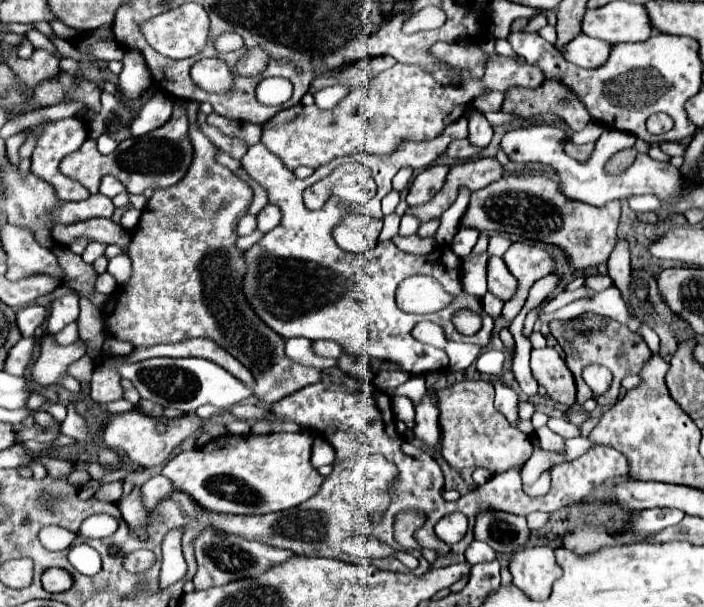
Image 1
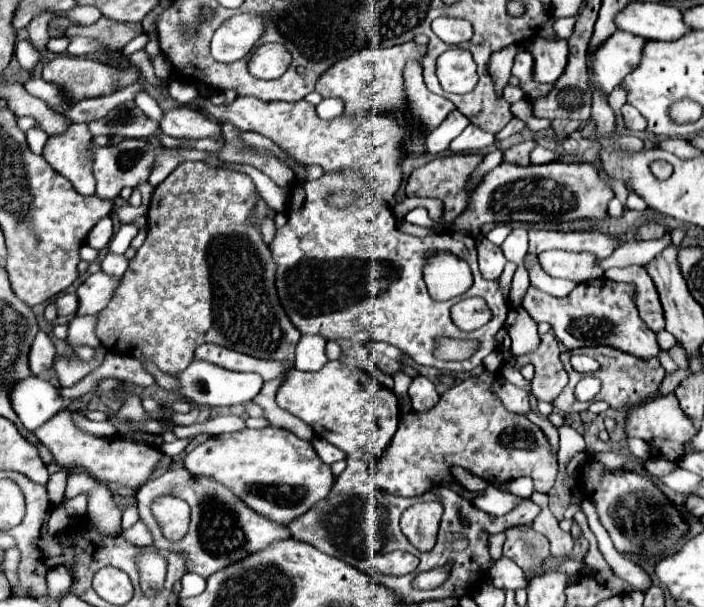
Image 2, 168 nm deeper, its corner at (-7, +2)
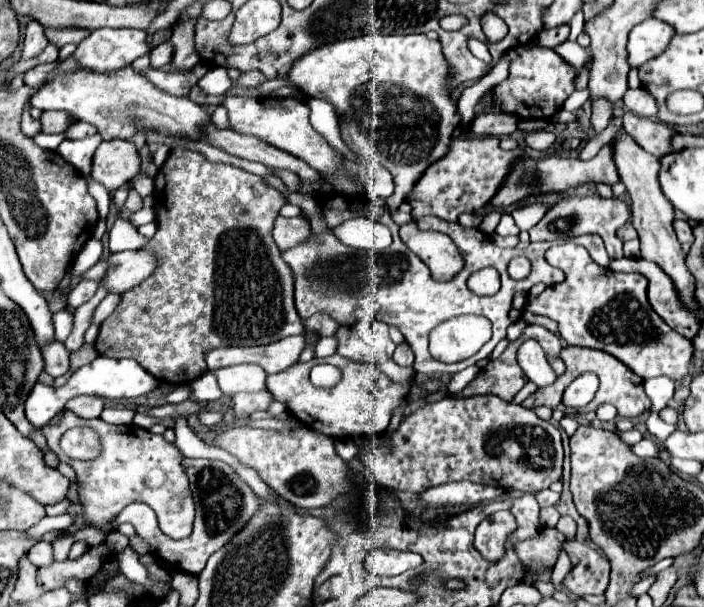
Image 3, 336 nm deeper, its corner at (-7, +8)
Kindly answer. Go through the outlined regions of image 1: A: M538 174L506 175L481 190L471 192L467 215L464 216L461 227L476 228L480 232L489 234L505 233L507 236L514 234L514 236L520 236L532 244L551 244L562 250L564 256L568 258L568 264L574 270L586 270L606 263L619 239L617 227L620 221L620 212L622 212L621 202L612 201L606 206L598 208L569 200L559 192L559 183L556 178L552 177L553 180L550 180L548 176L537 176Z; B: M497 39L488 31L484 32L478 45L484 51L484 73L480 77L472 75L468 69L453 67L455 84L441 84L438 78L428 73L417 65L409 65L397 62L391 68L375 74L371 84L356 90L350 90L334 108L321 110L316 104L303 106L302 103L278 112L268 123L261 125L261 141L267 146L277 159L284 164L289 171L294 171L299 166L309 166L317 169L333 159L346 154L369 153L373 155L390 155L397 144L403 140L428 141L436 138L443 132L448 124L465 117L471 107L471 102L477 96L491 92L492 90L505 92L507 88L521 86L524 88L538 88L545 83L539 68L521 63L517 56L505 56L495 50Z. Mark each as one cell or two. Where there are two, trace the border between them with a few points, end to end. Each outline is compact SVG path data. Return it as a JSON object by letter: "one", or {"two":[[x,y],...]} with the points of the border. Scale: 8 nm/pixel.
{"A":"one","B":"one"}

